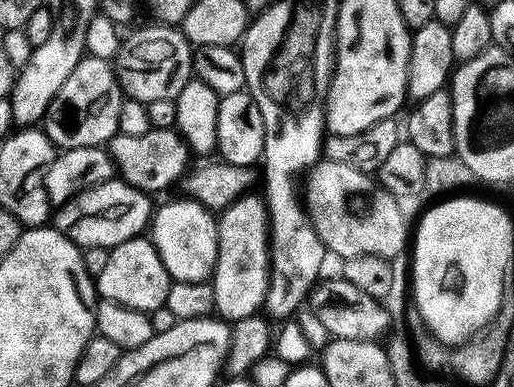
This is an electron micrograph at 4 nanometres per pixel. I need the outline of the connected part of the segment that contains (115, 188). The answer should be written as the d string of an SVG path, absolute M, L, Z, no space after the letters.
M113 178L95 188L85 189L59 207L53 215L52 224L81 249L110 249L119 246L124 240L139 237L149 227L154 213L154 204L149 198L147 191L136 189L121 178Z

